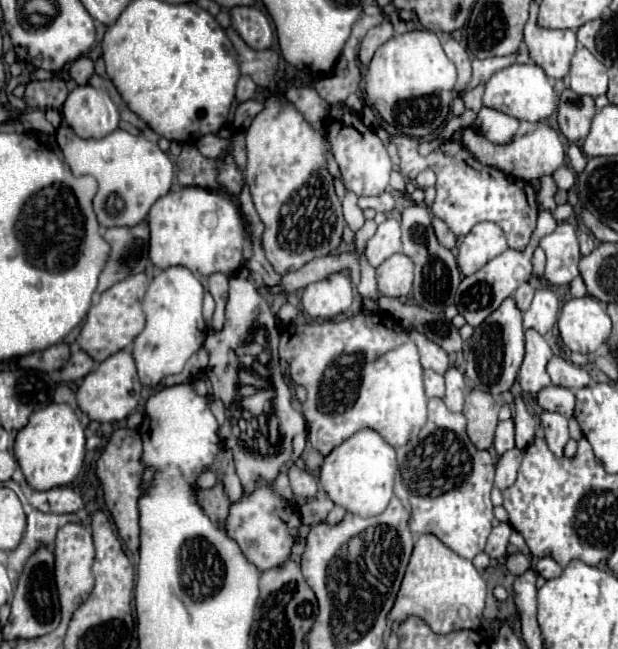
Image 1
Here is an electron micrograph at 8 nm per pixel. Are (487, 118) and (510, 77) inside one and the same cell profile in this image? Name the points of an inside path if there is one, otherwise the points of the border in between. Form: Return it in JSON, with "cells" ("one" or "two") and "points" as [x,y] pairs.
{"cells":"two","points":[[483,106],[491,107],[492,109],[496,109],[496,111],[502,111],[502,113],[507,113],[508,115],[516,117],[516,119],[520,120]]}

